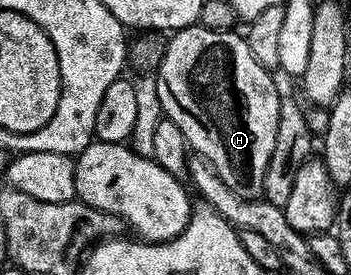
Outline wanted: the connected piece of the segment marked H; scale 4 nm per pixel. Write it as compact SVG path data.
M202 23L191 25L170 34L163 47L163 58L154 74L157 95L161 99L165 117L181 129L181 138L191 144L190 152L210 161L212 169L238 197L263 197L265 173L273 147L277 143L277 123L281 92L275 86L272 74L249 51L246 36L235 31L207 29Z

